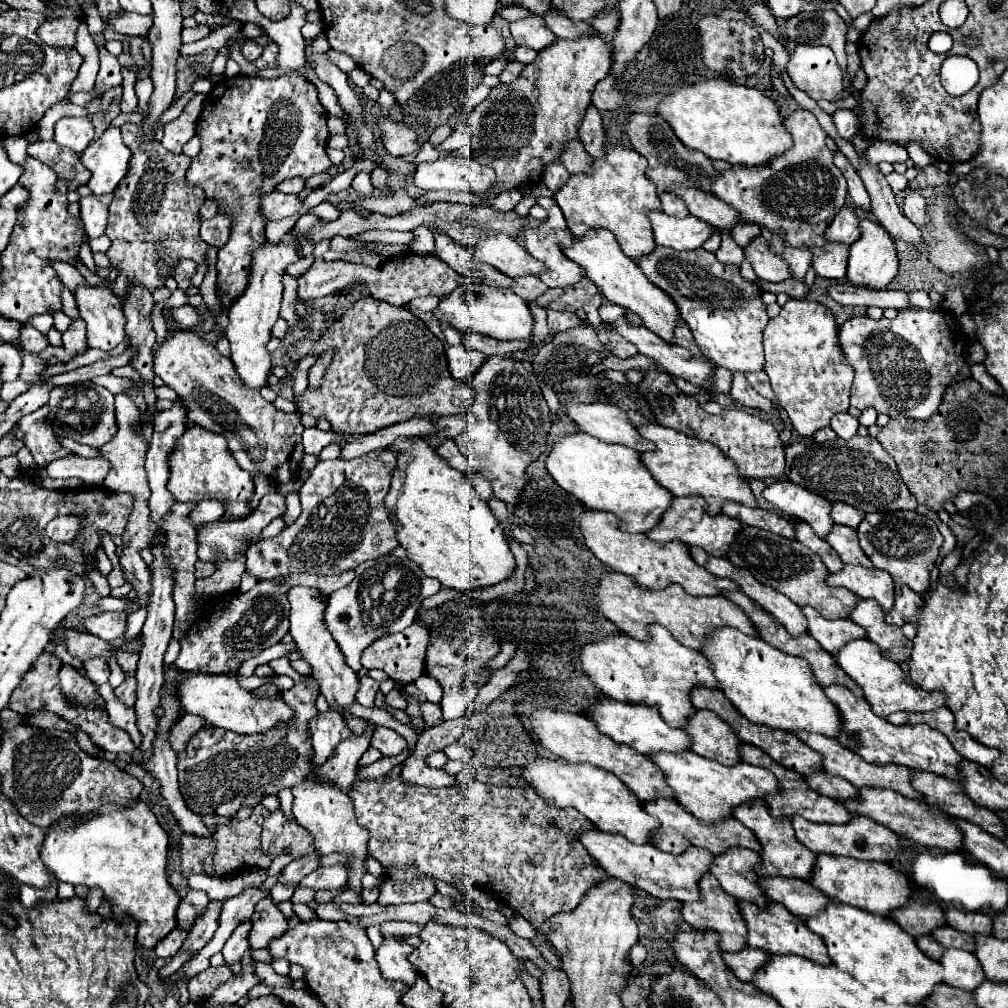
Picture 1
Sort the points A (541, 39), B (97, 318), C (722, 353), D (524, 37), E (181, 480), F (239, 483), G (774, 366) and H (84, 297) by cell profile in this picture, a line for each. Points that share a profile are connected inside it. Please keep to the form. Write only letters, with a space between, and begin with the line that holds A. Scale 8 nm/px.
A D
B H
C
E F
G

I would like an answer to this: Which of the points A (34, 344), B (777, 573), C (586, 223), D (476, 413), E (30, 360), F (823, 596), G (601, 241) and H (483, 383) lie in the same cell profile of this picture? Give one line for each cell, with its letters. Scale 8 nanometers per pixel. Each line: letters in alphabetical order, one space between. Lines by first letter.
A
B F
C
D H
E
G

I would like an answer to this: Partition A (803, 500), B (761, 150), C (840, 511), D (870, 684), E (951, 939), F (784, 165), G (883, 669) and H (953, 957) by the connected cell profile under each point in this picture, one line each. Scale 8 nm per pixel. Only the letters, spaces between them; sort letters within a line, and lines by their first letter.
A
B
C
D G
E
F
H

